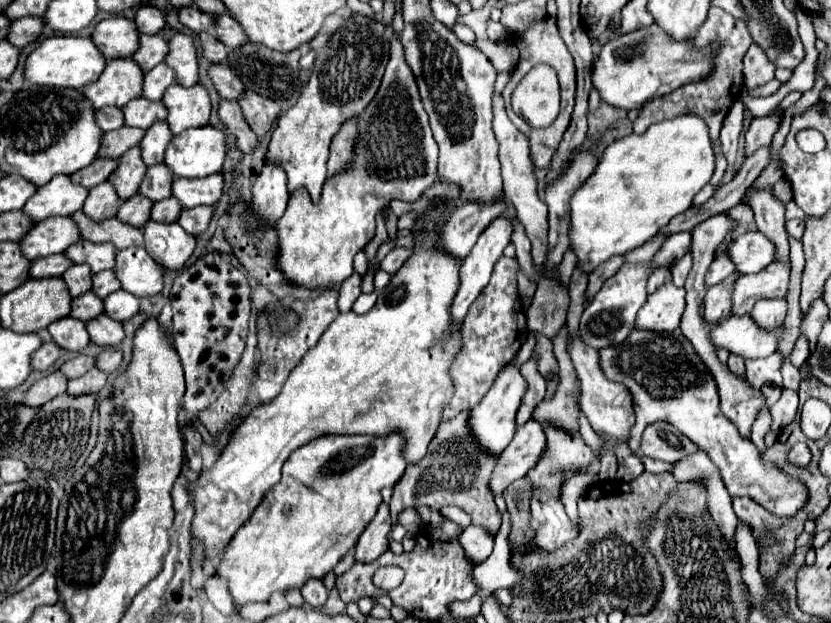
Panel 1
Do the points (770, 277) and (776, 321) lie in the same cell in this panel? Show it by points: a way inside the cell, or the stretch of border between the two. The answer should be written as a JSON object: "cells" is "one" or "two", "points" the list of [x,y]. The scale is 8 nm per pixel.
{"cells":"two","points":[[750,314],[752,312],[752,309],[755,307],[755,304],[759,302],[759,300],[785,298]]}

